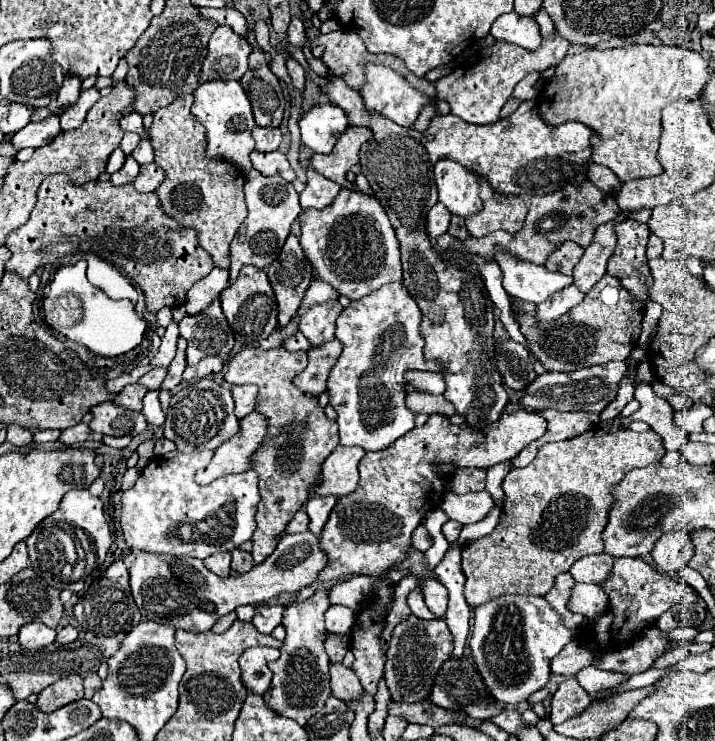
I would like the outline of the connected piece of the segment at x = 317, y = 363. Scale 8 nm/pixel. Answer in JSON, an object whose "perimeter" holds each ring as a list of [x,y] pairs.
{"perimeter":[[[338,339],[326,341],[318,347],[310,347],[308,349],[308,367],[294,377],[294,385],[306,393],[312,395],[320,395],[326,389],[326,379],[328,373],[334,365],[334,361],[338,359],[338,355],[342,353],[342,343]]]}

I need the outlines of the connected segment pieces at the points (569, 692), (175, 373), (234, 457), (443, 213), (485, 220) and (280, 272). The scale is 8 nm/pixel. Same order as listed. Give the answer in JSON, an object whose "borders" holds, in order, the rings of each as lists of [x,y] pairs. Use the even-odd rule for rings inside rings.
{"borders":[[[[574,677],[566,679],[560,683],[558,691],[552,695],[550,701],[550,721],[562,723],[568,717],[574,717],[578,713],[582,713],[586,707],[590,705],[590,695],[584,693],[584,689],[578,685],[578,681]]],[[[180,337],[180,339],[178,339],[176,357],[174,357],[174,361],[172,361],[170,367],[168,367],[168,375],[166,375],[164,383],[162,383],[162,389],[168,389],[168,391],[174,389],[174,387],[182,381],[184,369],[186,369],[186,339]]],[[[252,411],[248,417],[240,419],[240,431],[214,451],[214,457],[208,463],[208,467],[196,473],[196,483],[208,485],[218,477],[248,471],[250,455],[254,453],[254,449],[258,449],[264,437],[266,437],[266,417]]],[[[436,203],[430,213],[428,213],[428,223],[426,223],[426,229],[428,229],[428,235],[432,239],[440,237],[442,233],[448,231],[448,225],[450,225],[450,217],[452,213],[442,205],[442,203]]],[[[480,177],[480,199],[484,201],[484,209],[472,217],[466,217],[466,227],[472,237],[484,237],[492,231],[508,231],[516,233],[522,229],[524,217],[528,213],[522,197],[508,197],[496,193],[484,177]]],[[[296,235],[288,237],[280,257],[266,269],[266,273],[278,303],[278,325],[284,327],[298,311],[304,291],[312,281],[312,265]]]]}

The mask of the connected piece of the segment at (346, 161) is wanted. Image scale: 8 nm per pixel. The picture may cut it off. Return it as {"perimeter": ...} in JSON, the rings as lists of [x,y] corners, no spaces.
{"perimeter":[[[348,127],[336,141],[334,151],[330,155],[314,155],[310,159],[310,167],[316,173],[326,175],[328,179],[338,179],[343,188],[353,190],[355,182],[346,181],[344,177],[358,163],[360,145],[366,143],[370,137],[372,131],[368,127]]]}

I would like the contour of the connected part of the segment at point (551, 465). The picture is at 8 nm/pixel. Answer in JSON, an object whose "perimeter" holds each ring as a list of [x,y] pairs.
{"perimeter":[[[594,427],[578,437],[544,445],[528,467],[512,469],[502,481],[504,507],[498,527],[490,535],[462,547],[462,571],[466,575],[464,597],[468,605],[476,607],[484,601],[508,593],[546,595],[552,589],[558,573],[568,571],[576,559],[600,553],[604,549],[600,535],[606,527],[612,507],[612,495],[608,489],[616,485],[630,469],[658,463],[664,453],[666,449],[662,439],[652,429],[644,433],[630,429],[608,433],[600,427]]]}

